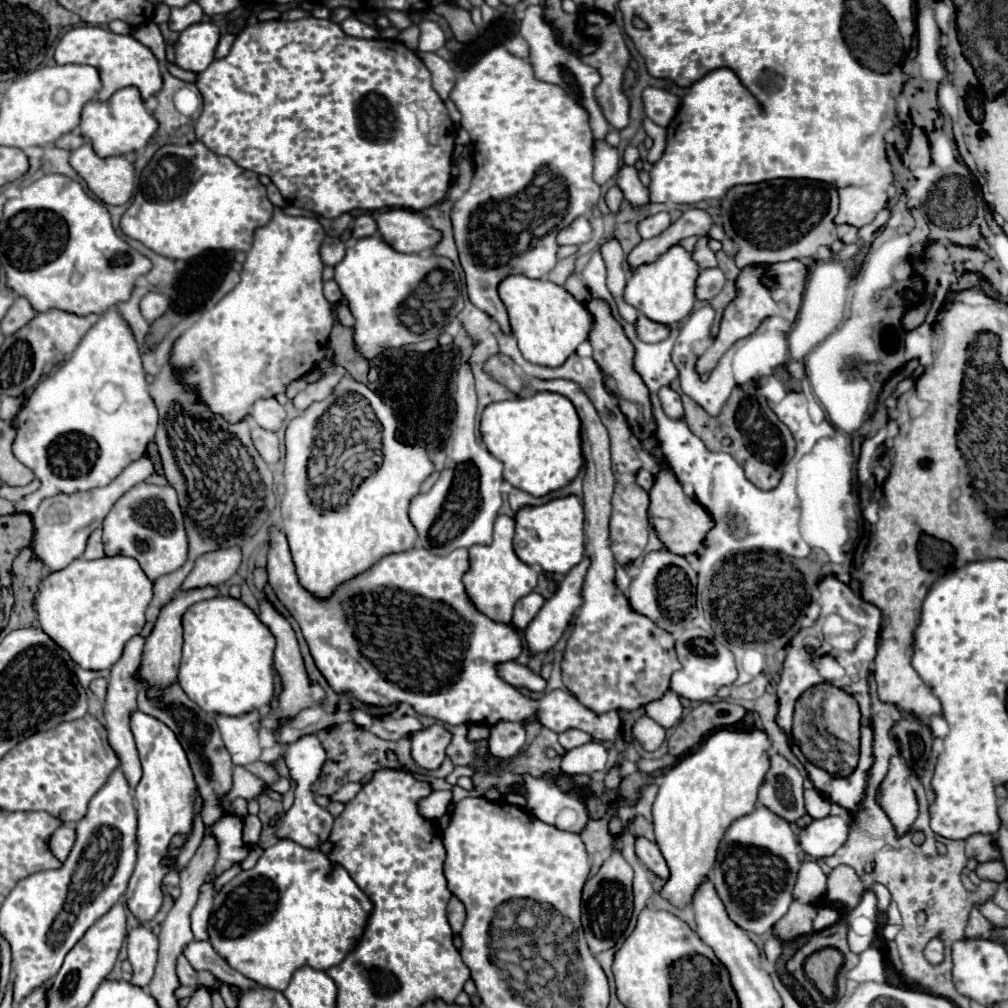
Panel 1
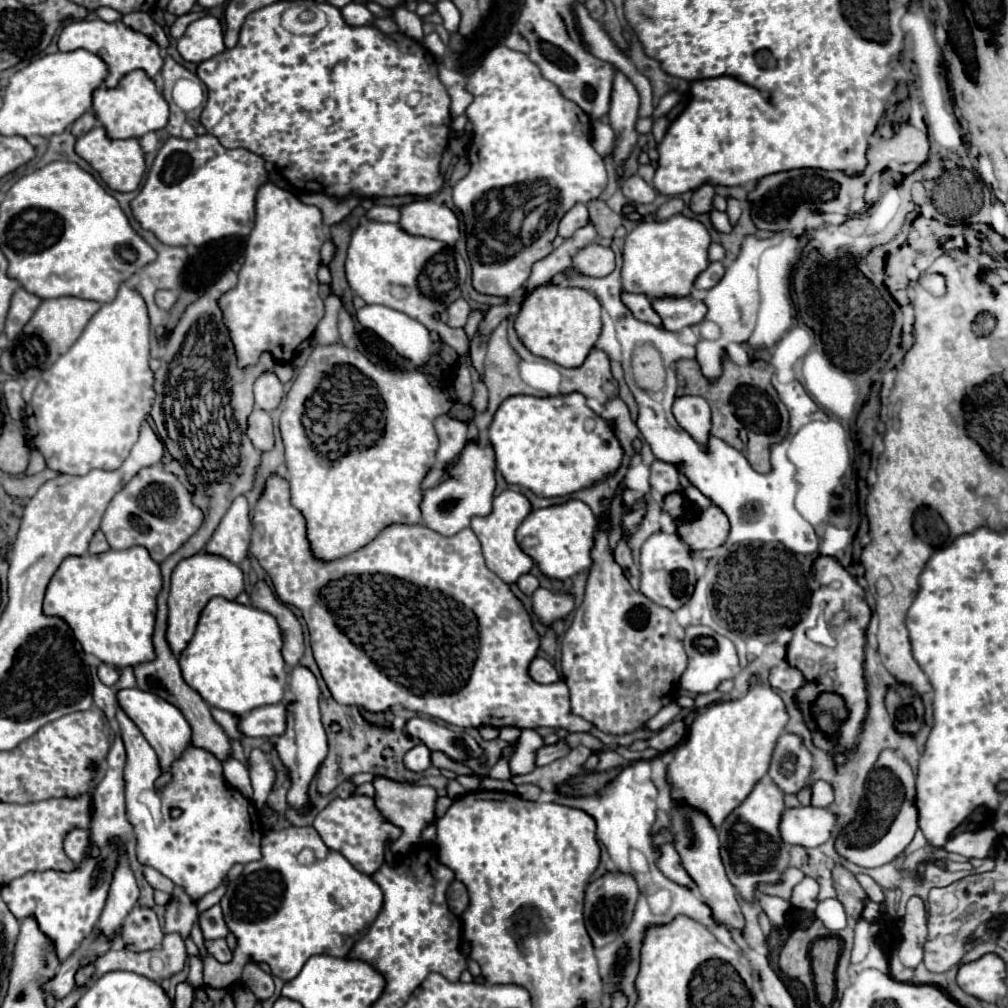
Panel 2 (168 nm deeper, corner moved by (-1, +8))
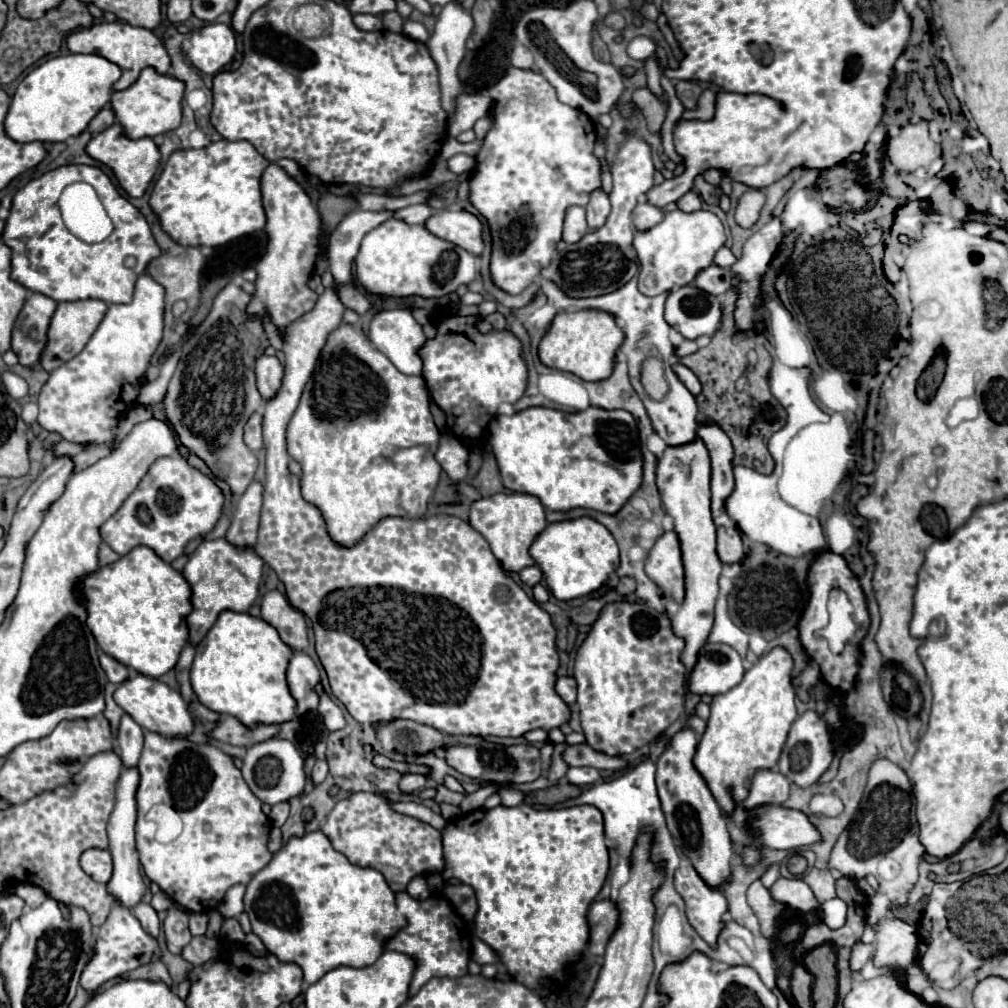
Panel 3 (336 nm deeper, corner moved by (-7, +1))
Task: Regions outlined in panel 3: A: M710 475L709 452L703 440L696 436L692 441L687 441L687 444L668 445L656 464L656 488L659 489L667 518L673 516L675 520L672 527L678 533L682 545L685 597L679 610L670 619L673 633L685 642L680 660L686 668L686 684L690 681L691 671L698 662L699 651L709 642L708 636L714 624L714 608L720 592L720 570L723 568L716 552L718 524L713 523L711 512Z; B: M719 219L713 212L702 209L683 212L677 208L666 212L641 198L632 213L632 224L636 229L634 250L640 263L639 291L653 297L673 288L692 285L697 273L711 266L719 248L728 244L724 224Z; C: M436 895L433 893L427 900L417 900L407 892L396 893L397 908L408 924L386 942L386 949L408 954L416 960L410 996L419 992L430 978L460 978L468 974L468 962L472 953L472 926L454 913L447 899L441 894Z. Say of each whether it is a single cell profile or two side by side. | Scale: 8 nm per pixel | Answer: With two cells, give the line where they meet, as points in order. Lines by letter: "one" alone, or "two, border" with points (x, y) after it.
A: one
B: two, border (664, 211), (659, 223), (644, 231), (636, 231)
C: one

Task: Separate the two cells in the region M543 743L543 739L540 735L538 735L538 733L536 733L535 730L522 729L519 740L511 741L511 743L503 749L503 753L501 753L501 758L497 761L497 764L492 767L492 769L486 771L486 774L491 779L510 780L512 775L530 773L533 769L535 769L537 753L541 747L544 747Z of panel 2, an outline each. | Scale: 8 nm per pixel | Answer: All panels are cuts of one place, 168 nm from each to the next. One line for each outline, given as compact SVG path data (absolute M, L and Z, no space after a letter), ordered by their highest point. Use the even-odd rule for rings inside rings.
M522 729L516 741L516 751L511 756L510 770L512 775L523 775L535 769L537 753L544 747L543 739L535 730Z
M511 741L511 743L503 749L503 753L501 753L501 758L497 761L497 764L492 767L492 769L486 771L486 774L491 779L510 780L512 777L510 770L511 756L514 755L515 751L516 741Z

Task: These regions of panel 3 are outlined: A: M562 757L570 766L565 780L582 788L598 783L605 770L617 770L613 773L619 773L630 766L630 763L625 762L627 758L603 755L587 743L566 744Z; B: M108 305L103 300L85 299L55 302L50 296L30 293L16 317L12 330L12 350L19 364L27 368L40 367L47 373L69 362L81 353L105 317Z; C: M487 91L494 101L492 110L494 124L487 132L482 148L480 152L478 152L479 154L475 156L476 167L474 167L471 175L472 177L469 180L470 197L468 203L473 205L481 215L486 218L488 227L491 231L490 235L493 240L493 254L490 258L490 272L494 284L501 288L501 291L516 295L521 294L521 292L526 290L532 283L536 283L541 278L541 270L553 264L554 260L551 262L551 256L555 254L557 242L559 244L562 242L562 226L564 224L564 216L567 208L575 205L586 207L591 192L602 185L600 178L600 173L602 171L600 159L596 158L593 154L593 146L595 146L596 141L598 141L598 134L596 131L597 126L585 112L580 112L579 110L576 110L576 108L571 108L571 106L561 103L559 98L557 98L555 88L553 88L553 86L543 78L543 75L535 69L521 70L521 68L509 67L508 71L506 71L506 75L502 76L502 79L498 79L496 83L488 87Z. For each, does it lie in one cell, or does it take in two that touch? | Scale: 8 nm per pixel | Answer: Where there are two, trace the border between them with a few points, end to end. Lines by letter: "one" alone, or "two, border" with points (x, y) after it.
A: two, border (570, 767), (589, 766), (602, 772)
B: two, border (58, 303), (49, 322), (47, 341), (38, 359), (40, 366)
C: one

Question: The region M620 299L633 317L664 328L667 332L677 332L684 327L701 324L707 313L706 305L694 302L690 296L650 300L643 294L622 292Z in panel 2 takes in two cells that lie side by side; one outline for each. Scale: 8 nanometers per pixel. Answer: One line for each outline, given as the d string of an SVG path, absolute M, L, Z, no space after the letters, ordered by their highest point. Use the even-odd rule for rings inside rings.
M628 292L620 293L620 299L625 307L631 311L633 317L639 321L647 322L662 328L662 322L657 313L651 308L650 298L643 294L634 294Z
M654 298L650 300L651 308L661 319L662 328L667 332L677 332L684 327L701 324L707 313L703 302L694 302L692 298Z

